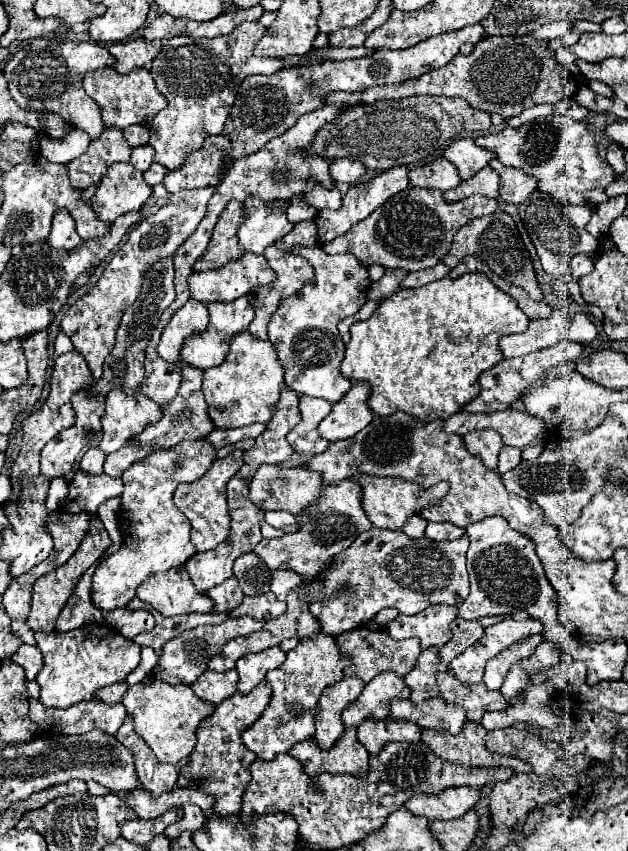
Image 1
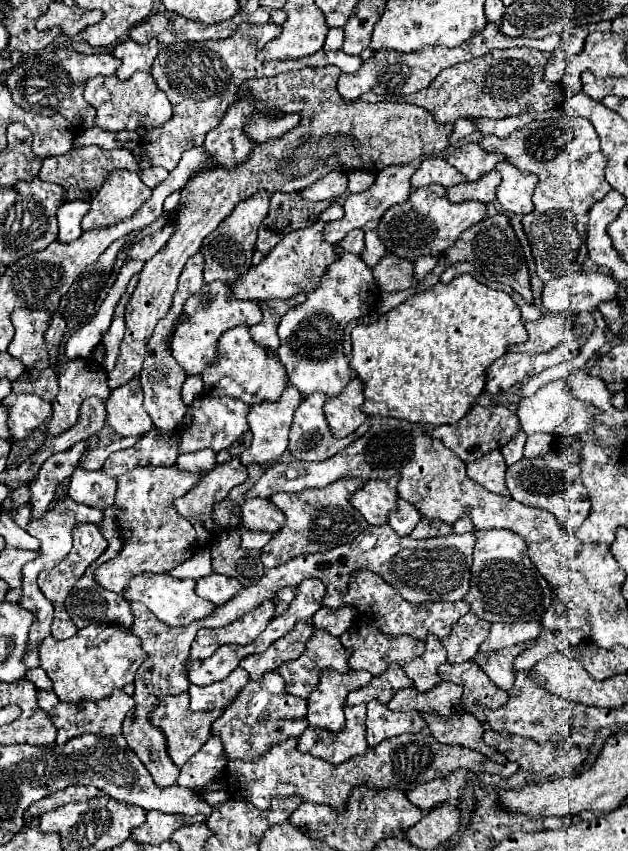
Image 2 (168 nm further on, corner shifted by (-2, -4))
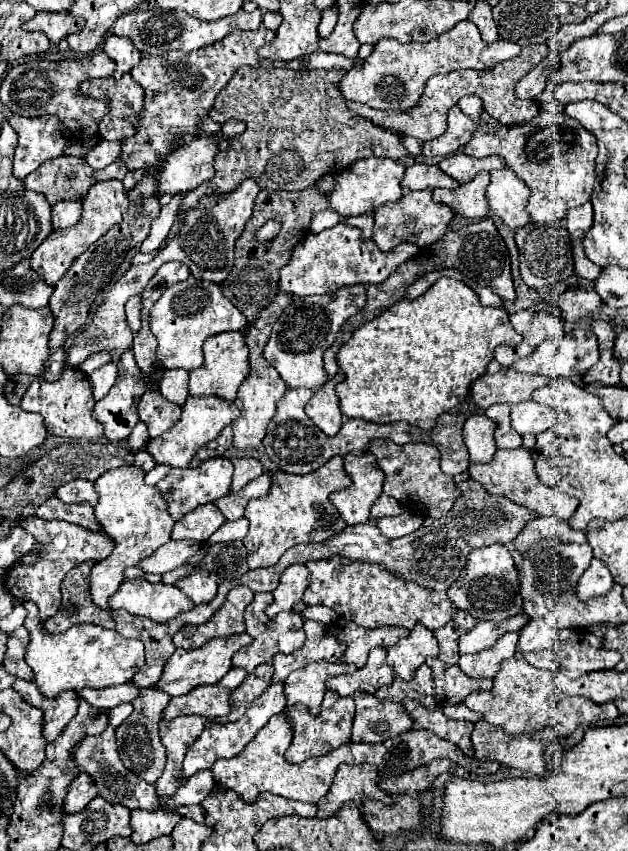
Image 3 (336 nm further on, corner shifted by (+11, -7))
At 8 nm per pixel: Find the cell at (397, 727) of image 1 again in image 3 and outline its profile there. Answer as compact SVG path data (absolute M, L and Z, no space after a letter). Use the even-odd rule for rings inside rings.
M354 692L354 702L356 702L356 716L354 716L354 724L352 724L352 742L380 744L380 742L394 738L402 732L408 732L412 728L412 718L410 718L410 714L404 712L400 702L378 700L374 694L366 694L366 692Z

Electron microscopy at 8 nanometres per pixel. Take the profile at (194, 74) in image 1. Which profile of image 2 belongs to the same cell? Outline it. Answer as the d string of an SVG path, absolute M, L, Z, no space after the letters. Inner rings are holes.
M271 21L265 25L243 23L235 31L235 35L227 39L175 43L175 45L165 45L157 53L151 67L151 75L157 87L169 97L173 105L173 117L165 125L151 129L141 141L153 165L159 165L171 171L179 163L183 151L191 147L201 147L205 141L205 135L215 125L219 125L227 107L237 99L241 83L245 83L247 79L273 77L283 71L305 69L305 67L325 67L325 65L335 65L343 73L355 73L363 63L359 57L347 55L343 51L323 51L323 49L299 61L267 61L267 63L257 61L255 55L259 47L263 47L267 41L271 41L279 33L281 33L281 27Z

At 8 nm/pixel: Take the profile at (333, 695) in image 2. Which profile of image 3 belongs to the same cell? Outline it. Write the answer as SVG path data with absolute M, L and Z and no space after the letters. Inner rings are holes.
M312 662L300 670L294 670L286 678L284 694L288 698L288 704L302 702L310 708L310 712L318 712L324 692L326 692L326 678L338 676L338 674L352 674L356 672L356 664L344 664L340 662Z

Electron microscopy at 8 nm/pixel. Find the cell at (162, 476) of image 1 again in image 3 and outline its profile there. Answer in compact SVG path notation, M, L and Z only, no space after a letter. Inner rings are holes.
M122 466L104 472L100 478L94 480L94 490L98 492L98 504L94 506L94 514L102 524L102 530L116 542L116 548L106 560L92 566L90 592L96 606L110 610L108 600L122 584L124 568L138 564L142 558L154 554L162 544L170 542L174 520L168 514L166 502L162 500L160 492L154 486L144 484L144 472L136 466Z

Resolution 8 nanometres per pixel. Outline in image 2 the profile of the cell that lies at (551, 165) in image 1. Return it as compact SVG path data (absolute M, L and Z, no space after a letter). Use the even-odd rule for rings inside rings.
M583 117L531 121L531 125L523 127L521 131L513 131L507 139L485 135L479 145L489 153L505 155L507 161L517 169L535 173L539 177L539 185L533 197L535 209L539 213L559 209L573 215L587 215L591 205L597 203L607 191L611 191L611 185L603 175L605 157L599 149L599 137L593 125Z

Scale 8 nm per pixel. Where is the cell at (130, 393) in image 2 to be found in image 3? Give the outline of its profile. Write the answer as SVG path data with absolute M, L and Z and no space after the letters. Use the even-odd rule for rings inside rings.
M132 350L122 354L122 360L118 364L118 378L110 392L96 402L94 406L94 418L104 424L104 436L112 442L122 442L130 436L132 428L138 422L138 398L146 392L146 374L136 366L136 360L132 356Z

